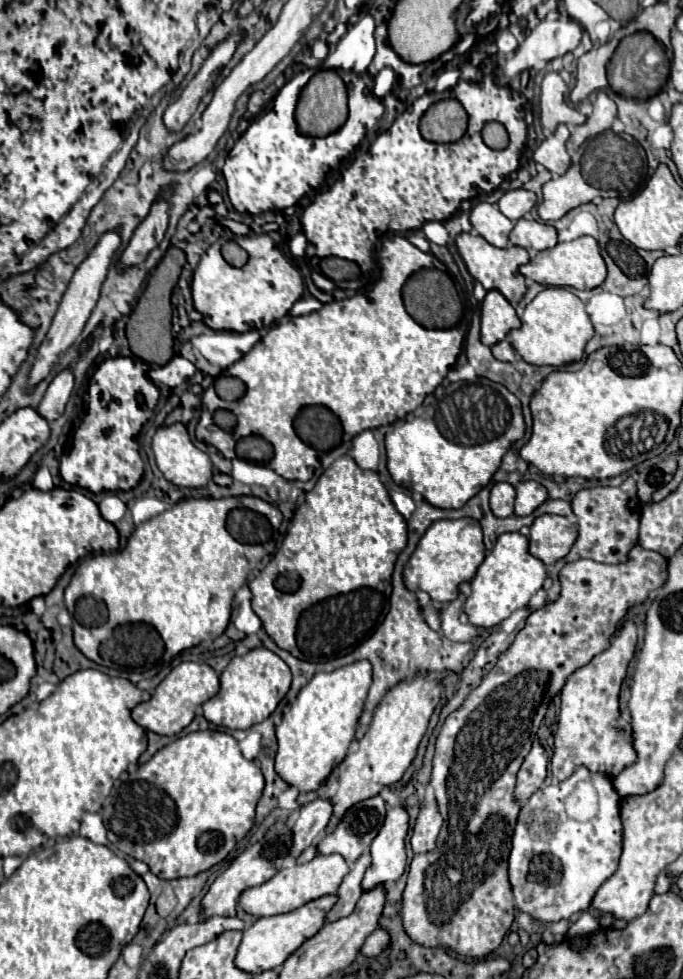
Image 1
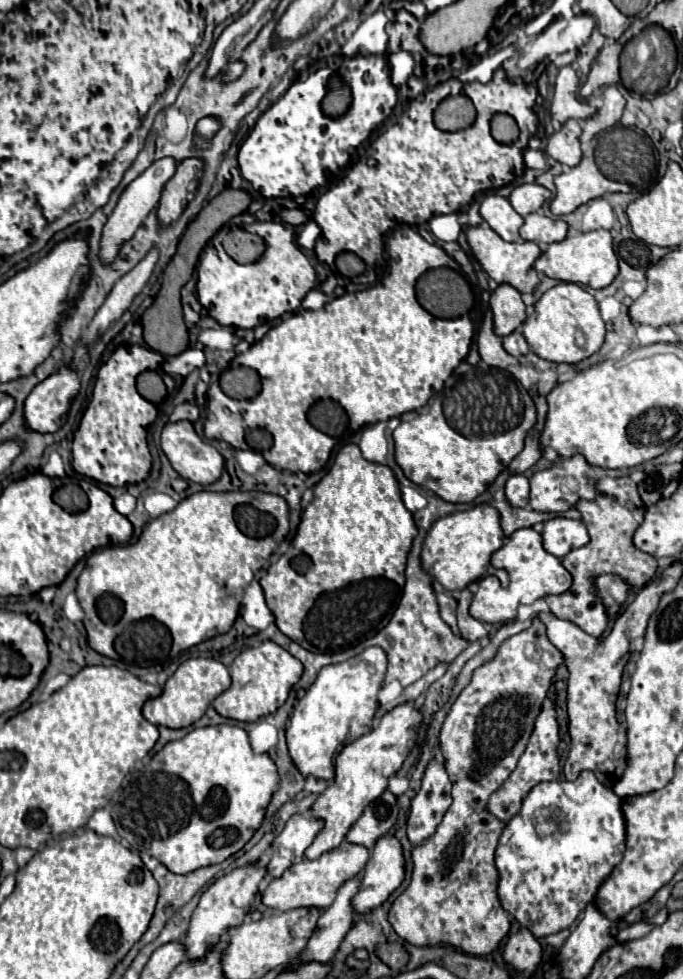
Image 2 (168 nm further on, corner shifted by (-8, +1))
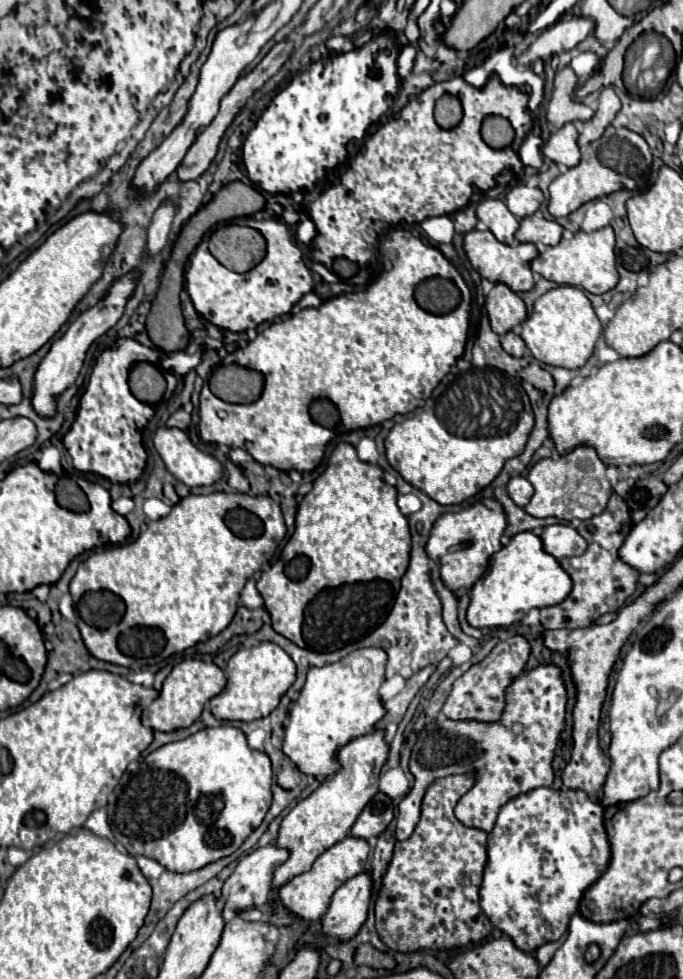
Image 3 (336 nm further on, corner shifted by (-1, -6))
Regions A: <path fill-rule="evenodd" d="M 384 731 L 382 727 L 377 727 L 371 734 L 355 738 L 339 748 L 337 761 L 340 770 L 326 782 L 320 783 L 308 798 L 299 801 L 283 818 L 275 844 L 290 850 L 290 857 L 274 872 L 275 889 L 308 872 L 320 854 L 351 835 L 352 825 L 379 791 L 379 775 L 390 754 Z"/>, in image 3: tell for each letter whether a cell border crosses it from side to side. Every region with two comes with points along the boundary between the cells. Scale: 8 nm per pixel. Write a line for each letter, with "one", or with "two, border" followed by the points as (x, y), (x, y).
A: one

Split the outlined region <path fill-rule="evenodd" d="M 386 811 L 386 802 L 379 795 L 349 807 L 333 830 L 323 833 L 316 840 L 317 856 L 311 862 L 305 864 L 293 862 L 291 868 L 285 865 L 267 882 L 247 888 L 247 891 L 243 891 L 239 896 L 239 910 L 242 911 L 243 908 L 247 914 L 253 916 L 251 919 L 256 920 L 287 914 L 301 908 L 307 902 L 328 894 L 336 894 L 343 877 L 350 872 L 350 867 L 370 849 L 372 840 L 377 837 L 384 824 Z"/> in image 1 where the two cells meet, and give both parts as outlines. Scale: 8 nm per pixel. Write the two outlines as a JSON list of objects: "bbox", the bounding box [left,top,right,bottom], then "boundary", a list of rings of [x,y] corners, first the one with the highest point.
[{"bbox":[316,795,386,866],"boundary":[[[379,795],[367,798],[367,800],[349,807],[333,830],[323,833],[316,840],[317,853],[325,856],[339,854],[347,861],[347,864],[352,866],[364,852],[370,849],[372,840],[377,837],[384,824],[386,811],[386,802]]]},{"bbox":[239,853,351,920],"boundary":[[[318,853],[311,862],[305,864],[293,862],[292,865],[291,868],[288,868],[289,865],[282,867],[282,870],[275,873],[275,876],[272,876],[267,882],[243,891],[239,896],[239,910],[242,911],[243,908],[247,914],[253,916],[251,918],[253,920],[293,912],[307,902],[328,894],[336,894],[343,882],[343,877],[350,872],[351,867],[339,854],[325,856]]]}]

